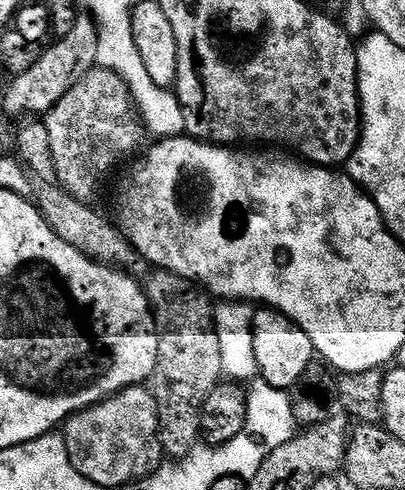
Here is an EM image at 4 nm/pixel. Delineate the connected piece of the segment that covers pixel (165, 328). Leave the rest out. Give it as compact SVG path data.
M156 270L153 273L153 276L146 280L146 291L154 309L156 333L160 337L158 338L158 362L150 381L150 391L160 407L162 421L160 438L164 442L164 451L169 457L180 458L197 443L200 435L200 415L204 403L224 376L222 346L218 346L213 297L201 285L188 280L185 276L165 270Z

